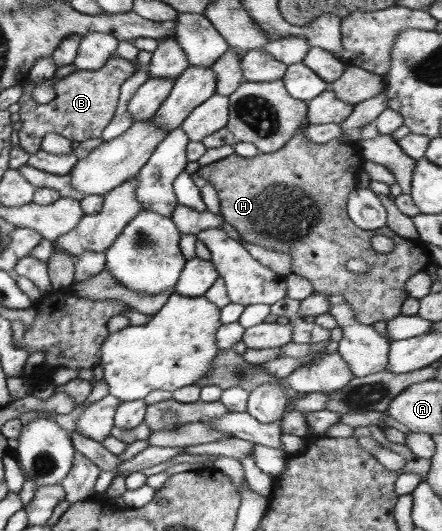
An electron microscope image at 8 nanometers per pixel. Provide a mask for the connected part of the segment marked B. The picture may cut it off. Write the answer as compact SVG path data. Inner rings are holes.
M113 55L105 65L95 71L75 69L67 76L63 76L54 83L55 99L49 103L38 104L33 99L34 81L29 79L22 83L23 93L19 98L18 111L22 127L16 135L16 142L21 149L33 155L41 149L41 140L48 133L58 133L71 141L87 141L101 137L107 124L113 119L117 101L119 101L119 88L126 79L129 79L139 68L134 61Z

